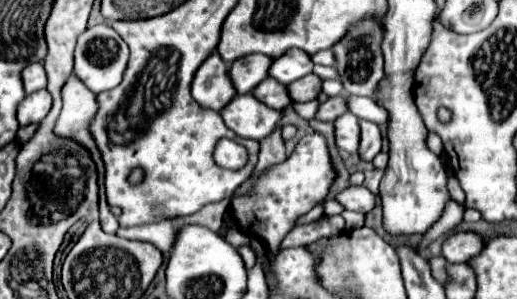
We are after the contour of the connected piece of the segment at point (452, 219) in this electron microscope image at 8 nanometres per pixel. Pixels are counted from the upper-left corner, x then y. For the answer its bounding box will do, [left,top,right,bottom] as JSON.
[419,201,465,247]

